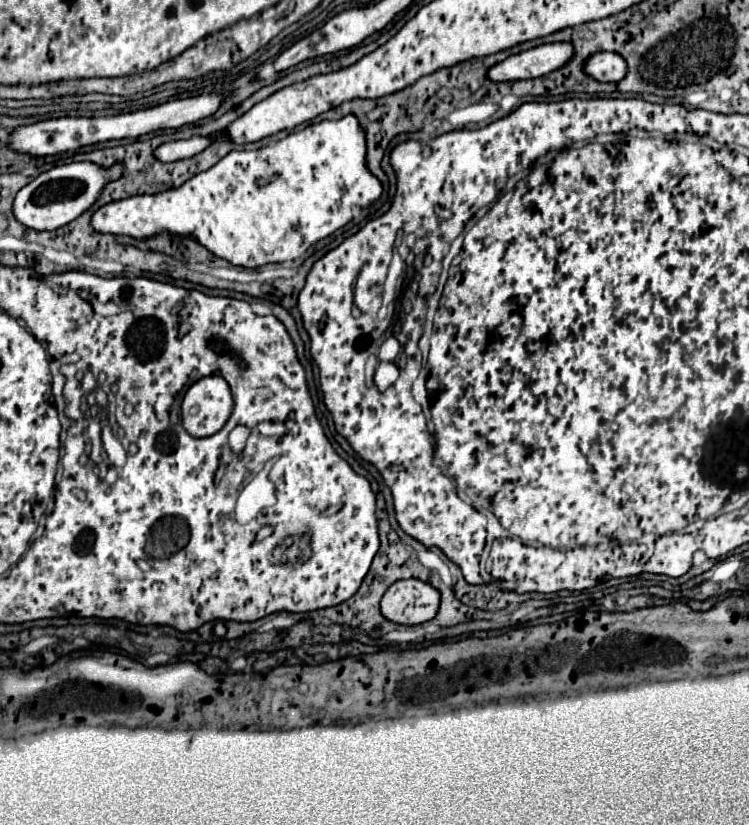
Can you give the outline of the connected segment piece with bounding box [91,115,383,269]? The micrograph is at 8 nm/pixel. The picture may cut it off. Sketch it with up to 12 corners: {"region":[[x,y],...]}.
{"region":[[355,115],[107,203],[99,233],[301,257],[371,205]]}

